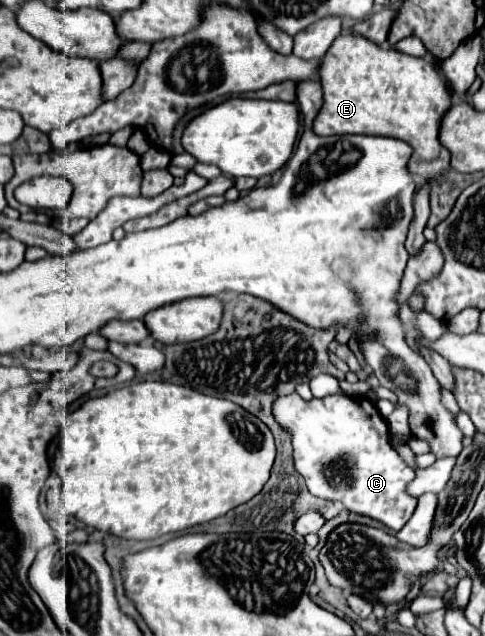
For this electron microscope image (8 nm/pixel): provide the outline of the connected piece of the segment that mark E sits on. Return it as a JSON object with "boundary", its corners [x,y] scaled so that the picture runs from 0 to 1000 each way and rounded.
{"boundary":[[[707,50],[678,72],[674,85],[658,101],[658,132],[666,142],[666,167],[645,189],[645,208],[654,214],[682,211],[765,211],[802,214],[852,230],[852,245],[843,252],[843,267],[872,283],[901,283],[926,264],[926,239],[905,223],[905,192],[918,173],[930,167],[930,145],[922,129],[897,113],[893,101],[876,91],[839,88],[802,72],[781,72],[761,66],[740,53]]]}

